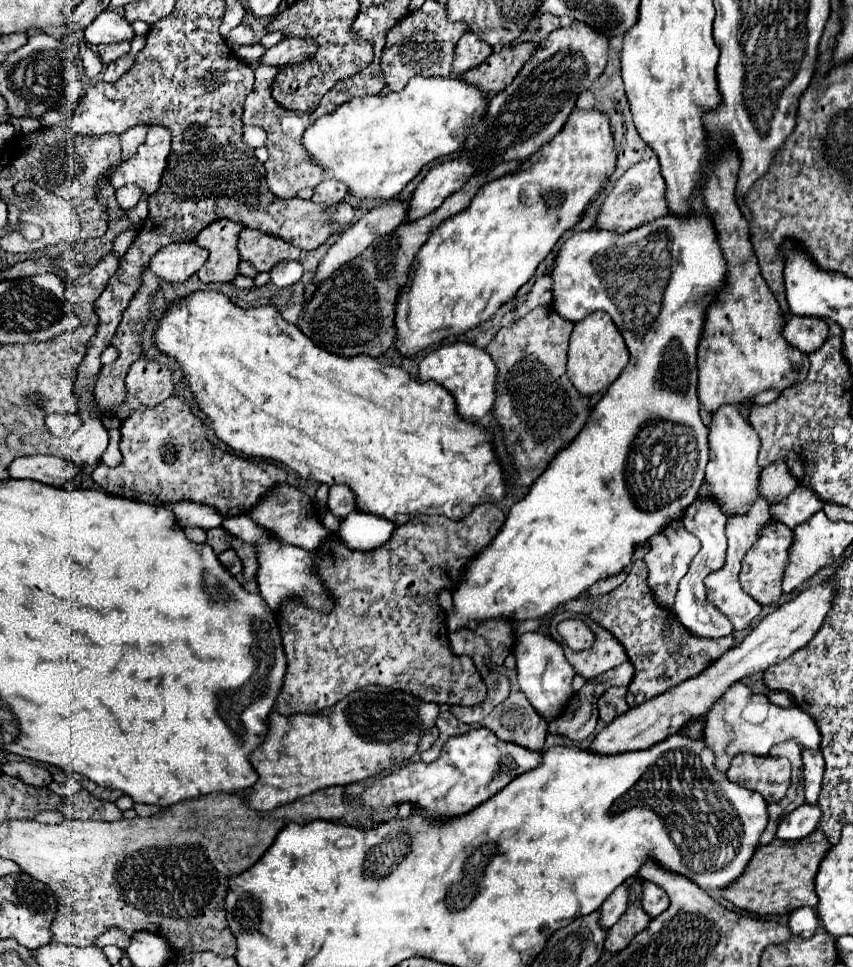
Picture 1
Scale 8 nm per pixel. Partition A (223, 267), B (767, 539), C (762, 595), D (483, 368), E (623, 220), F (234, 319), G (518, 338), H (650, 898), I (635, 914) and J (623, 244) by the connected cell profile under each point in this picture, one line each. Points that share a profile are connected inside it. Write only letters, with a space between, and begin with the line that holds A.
A
B C
D
E
F
G
H
I
J

